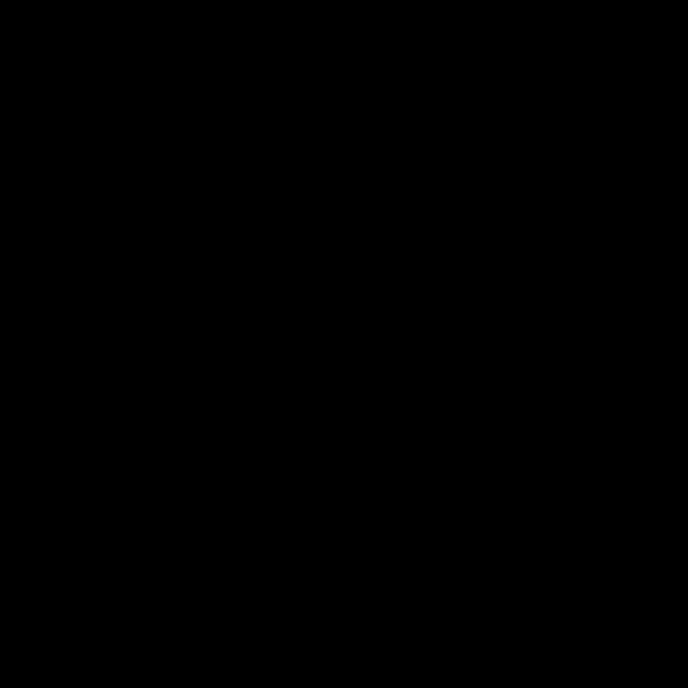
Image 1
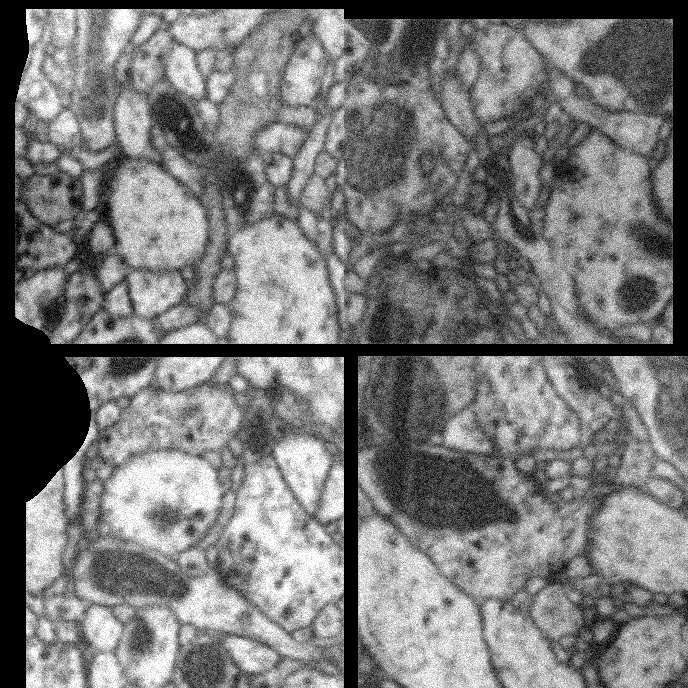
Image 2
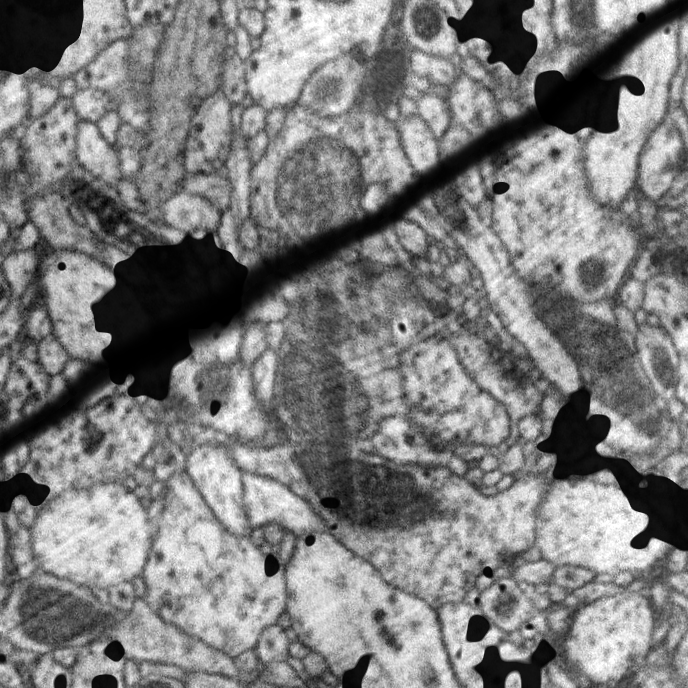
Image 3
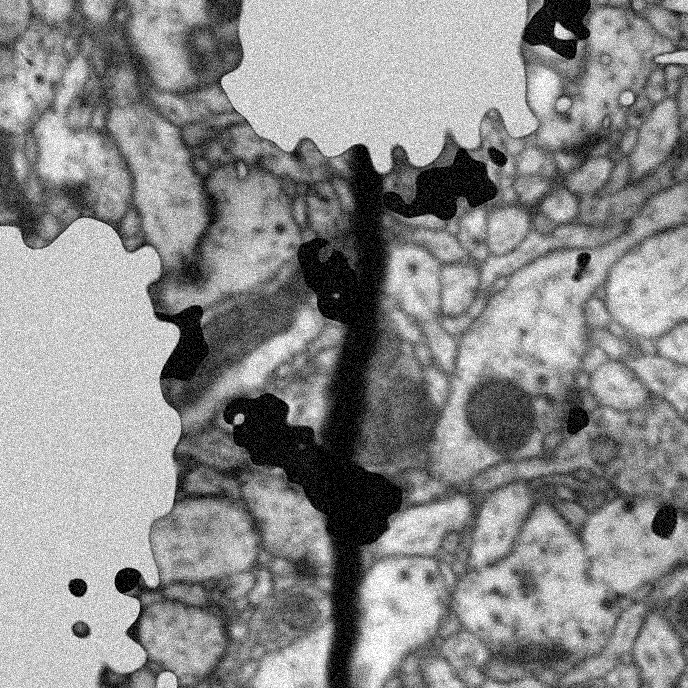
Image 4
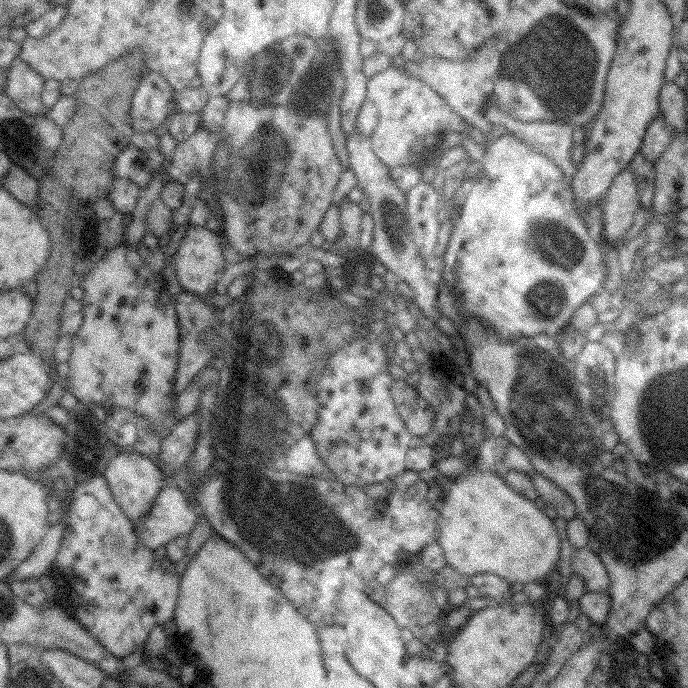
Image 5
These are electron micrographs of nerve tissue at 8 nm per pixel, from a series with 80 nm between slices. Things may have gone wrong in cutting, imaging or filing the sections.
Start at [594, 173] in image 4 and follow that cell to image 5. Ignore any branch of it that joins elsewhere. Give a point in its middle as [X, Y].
[135, 165]

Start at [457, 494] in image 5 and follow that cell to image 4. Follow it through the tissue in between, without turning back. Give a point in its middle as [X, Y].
[202, 539]

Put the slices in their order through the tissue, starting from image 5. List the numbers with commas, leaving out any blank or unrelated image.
5, 2, 3, 4

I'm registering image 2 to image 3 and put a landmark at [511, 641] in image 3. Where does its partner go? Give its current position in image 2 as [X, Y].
[556, 647]

